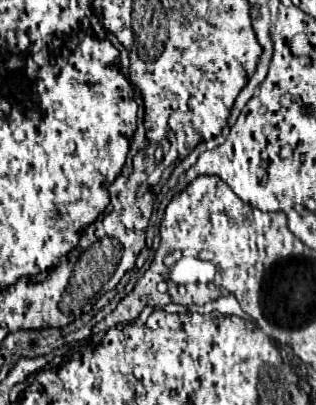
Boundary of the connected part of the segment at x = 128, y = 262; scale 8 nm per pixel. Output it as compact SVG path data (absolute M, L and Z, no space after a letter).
M121 255L119 269L117 269L117 271L115 271L115 275L111 277L111 285L113 285L113 287L119 283L119 279L121 279L127 271L131 271L131 269L135 267L135 259L137 259L137 255Z

